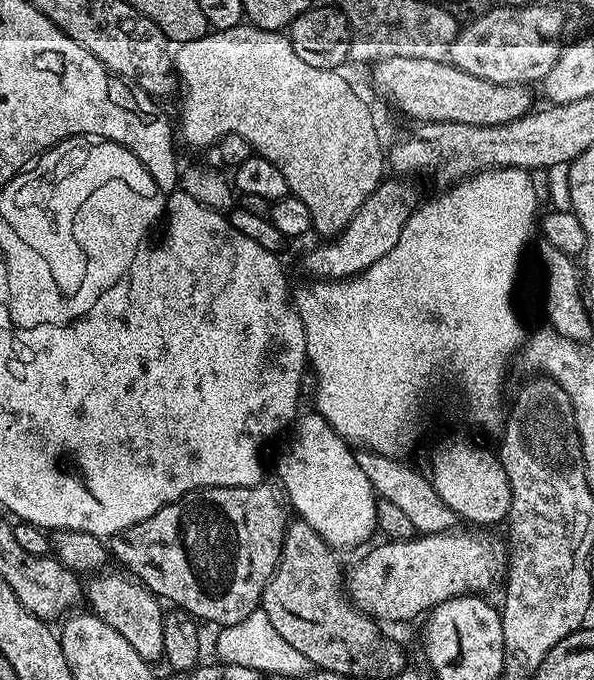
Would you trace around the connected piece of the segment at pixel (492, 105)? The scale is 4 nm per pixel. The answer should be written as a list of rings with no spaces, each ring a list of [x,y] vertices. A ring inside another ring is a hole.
[[[386,58],[371,65],[372,84],[380,96],[385,96],[400,112],[405,112],[412,122],[426,124],[469,124],[470,126],[498,126],[506,122],[514,122],[527,112],[533,111],[533,89],[526,84],[499,84],[482,78],[474,78],[474,74],[466,74],[466,70],[455,68],[451,62],[431,60],[430,58]]]

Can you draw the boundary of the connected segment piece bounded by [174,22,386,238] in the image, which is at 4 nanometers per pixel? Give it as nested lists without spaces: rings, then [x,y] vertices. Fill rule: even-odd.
[[[242,22],[238,26],[233,28],[227,28],[221,32],[215,30],[209,31],[208,35],[198,38],[194,42],[186,42],[185,44],[179,45],[175,49],[174,59],[176,62],[176,79],[178,81],[178,97],[180,96],[180,124],[178,120],[178,136],[181,141],[184,140],[192,148],[208,148],[211,149],[213,146],[219,144],[220,140],[226,134],[242,134],[242,138],[246,138],[246,142],[250,142],[253,149],[259,155],[265,156],[270,162],[274,162],[274,166],[278,166],[278,170],[282,170],[282,178],[286,178],[286,186],[288,187],[289,193],[291,195],[302,198],[302,203],[310,210],[310,218],[312,219],[313,229],[318,233],[321,232],[321,237],[331,238],[334,236],[339,236],[341,232],[344,231],[344,227],[352,221],[354,214],[358,214],[358,210],[362,206],[362,202],[366,202],[366,198],[370,198],[370,194],[374,194],[374,190],[378,187],[381,180],[385,179],[386,176],[386,148],[380,145],[380,132],[376,129],[376,120],[372,117],[372,112],[368,109],[368,104],[347,84],[346,81],[340,77],[341,73],[336,70],[318,70],[318,66],[310,66],[306,62],[302,62],[302,58],[298,58],[298,54],[294,54],[294,46],[290,41],[288,41],[287,35],[281,34],[280,32],[267,32],[264,28],[258,28],[255,24],[249,24],[247,22]]]

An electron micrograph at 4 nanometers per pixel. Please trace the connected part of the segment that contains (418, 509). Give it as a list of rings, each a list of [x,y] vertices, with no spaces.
[[[364,450],[357,455],[356,461],[358,466],[362,466],[366,478],[370,478],[370,486],[376,491],[377,497],[388,502],[398,502],[410,522],[414,522],[417,533],[447,532],[457,527],[456,513],[435,492],[431,479],[424,472],[422,474],[418,469],[411,468],[407,459]]]

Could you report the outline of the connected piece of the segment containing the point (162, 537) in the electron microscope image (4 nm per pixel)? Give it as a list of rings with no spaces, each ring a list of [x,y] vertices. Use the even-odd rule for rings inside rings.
[[[261,482],[249,488],[199,488],[196,492],[188,492],[181,500],[162,506],[162,510],[158,510],[158,514],[150,514],[150,518],[146,518],[134,526],[122,530],[117,536],[111,537],[111,555],[114,560],[120,563],[117,565],[127,569],[145,588],[152,591],[153,596],[164,602],[169,600],[169,605],[183,608],[185,612],[189,612],[197,621],[205,622],[204,620],[209,620],[210,623],[216,624],[215,626],[227,626],[242,622],[242,618],[246,618],[250,613],[257,611],[261,607],[260,599],[264,593],[266,582],[270,582],[270,578],[280,561],[282,546],[284,545],[284,529],[290,523],[288,497],[285,496],[283,487],[273,484]]]

